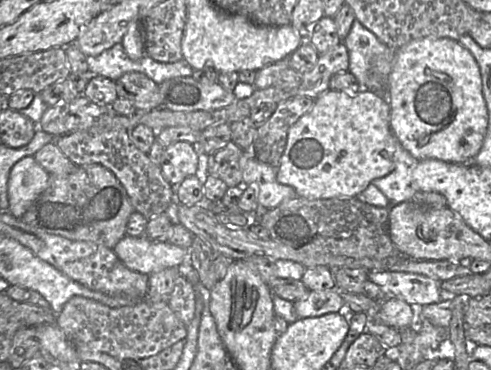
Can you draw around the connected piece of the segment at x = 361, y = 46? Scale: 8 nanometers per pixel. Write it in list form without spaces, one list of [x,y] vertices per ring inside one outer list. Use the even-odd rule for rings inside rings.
[[[355,21],[343,40],[349,54],[349,70],[358,80],[360,87],[368,87],[368,78],[373,57],[382,54],[388,46],[381,42],[360,21]]]

